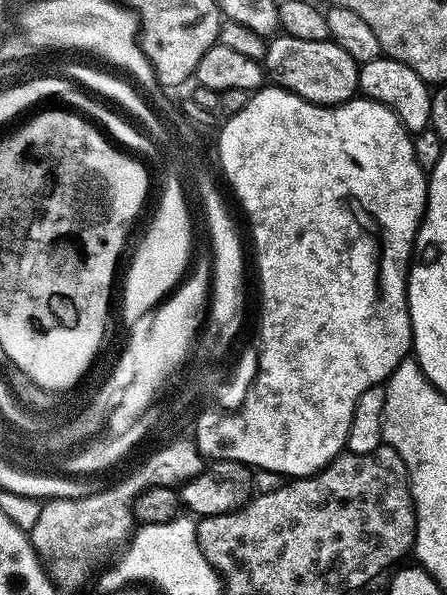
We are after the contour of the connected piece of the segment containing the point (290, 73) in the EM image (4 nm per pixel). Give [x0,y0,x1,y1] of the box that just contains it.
[264,33,359,106]

